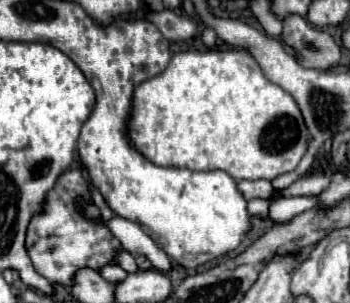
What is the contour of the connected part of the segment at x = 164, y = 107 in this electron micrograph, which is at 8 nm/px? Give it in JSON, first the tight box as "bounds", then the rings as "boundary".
{"bounds":[127,49,309,180],"boundary":[[[245,49],[177,52],[161,74],[143,80],[133,90],[127,136],[131,146],[157,166],[225,170],[235,180],[273,180],[295,170],[309,142],[309,132],[297,102],[281,86],[263,76],[259,64]]]}

